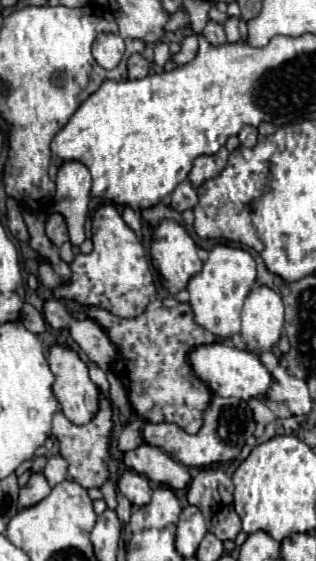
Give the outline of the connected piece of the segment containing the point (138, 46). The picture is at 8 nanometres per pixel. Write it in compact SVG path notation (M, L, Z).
M124 39L124 45L126 45L126 53L124 53L124 59L122 59L120 69L126 69L126 59L128 59L132 53L142 53L142 51L144 51L144 43L138 41L138 39Z

